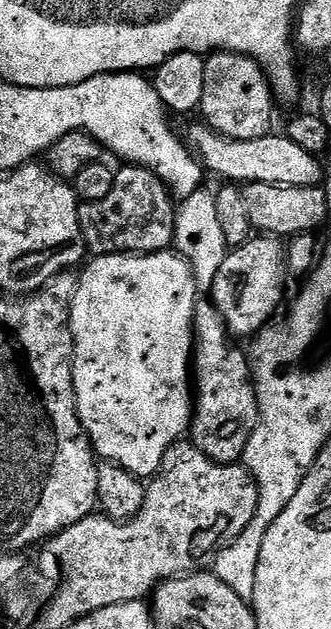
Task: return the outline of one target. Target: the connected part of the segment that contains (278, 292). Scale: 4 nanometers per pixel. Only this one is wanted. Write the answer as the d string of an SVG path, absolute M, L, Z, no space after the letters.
M261 233L228 252L215 275L211 298L229 326L230 335L256 336L274 318L272 315L276 313L277 306L285 299L285 277L287 247L280 238Z

